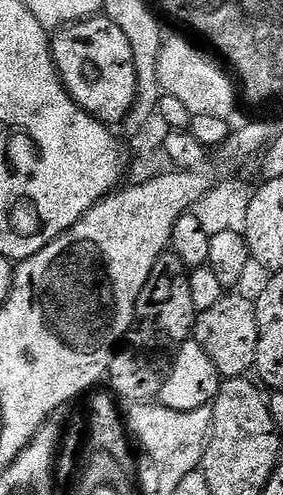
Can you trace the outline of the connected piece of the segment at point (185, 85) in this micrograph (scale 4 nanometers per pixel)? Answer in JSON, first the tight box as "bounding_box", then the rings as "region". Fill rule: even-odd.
{"bounding_box":[158,35,236,120],"region":[[[167,35],[158,55],[161,91],[184,102],[184,106],[195,116],[215,116],[221,120],[233,117],[236,84],[229,75],[226,77],[218,69],[219,61],[214,60],[209,60],[196,45],[189,44],[184,37]]]}

